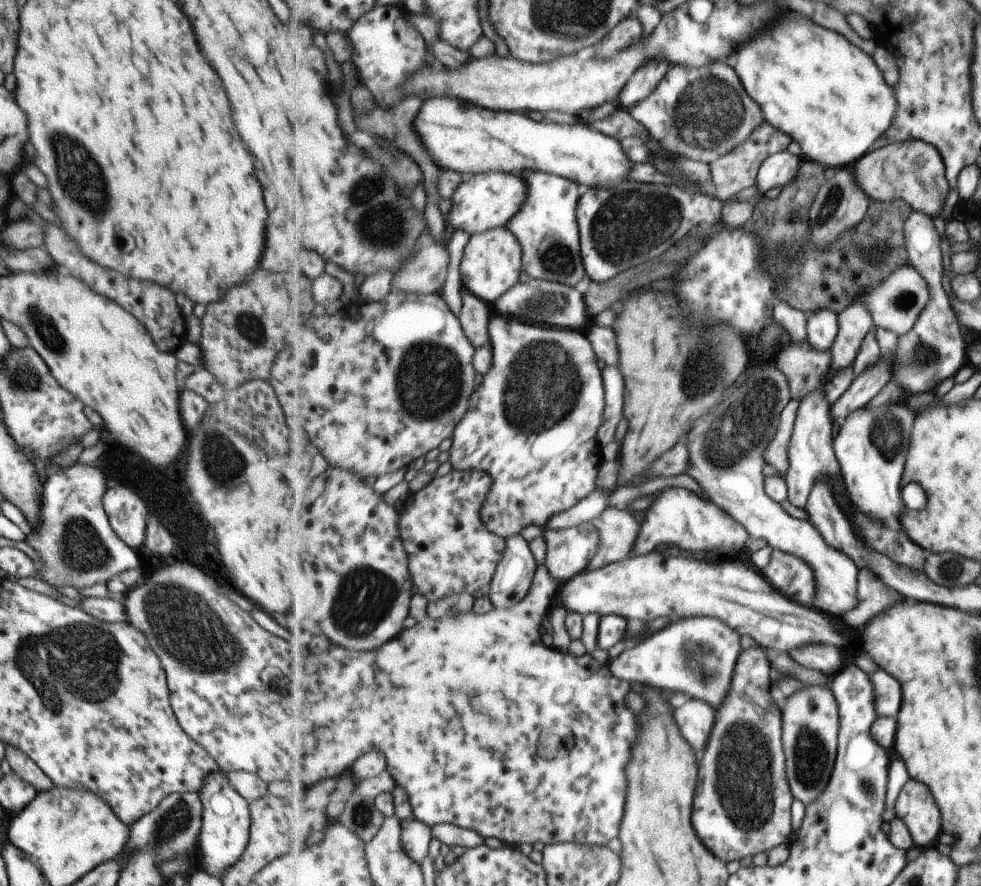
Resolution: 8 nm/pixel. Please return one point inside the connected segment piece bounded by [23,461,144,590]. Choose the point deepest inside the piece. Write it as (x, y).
(76, 547)

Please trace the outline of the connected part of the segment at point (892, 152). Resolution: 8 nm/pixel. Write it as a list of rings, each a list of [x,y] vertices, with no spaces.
[[[915,139],[873,150],[854,165],[853,172],[857,184],[872,201],[888,202],[903,198],[918,212],[925,212],[933,218],[943,216],[945,202],[951,192],[945,160],[939,148],[925,140]]]

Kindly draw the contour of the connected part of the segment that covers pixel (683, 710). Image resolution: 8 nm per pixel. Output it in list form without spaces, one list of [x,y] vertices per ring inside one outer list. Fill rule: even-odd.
[[[700,699],[689,700],[685,706],[677,708],[675,714],[675,719],[683,730],[683,736],[693,744],[694,750],[701,750],[707,746],[715,718],[718,718],[717,711],[709,702]]]

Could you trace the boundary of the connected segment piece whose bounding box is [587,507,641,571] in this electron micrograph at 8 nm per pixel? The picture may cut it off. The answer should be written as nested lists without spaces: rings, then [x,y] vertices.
[[[608,507],[592,523],[597,528],[601,541],[587,571],[607,567],[607,564],[611,565],[631,556],[635,538],[641,530],[633,514],[629,514],[627,510]]]

